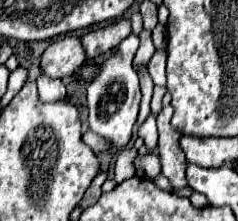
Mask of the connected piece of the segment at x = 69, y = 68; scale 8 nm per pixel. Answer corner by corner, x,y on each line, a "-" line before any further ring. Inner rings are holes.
59,36
41,56
41,70
51,78
71,76
87,60
79,36

